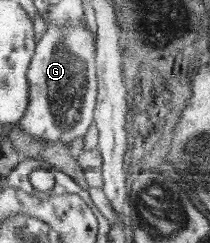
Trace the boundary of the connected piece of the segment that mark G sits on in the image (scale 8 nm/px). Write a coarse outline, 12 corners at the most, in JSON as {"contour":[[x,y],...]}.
{"contour":[[46,26],[16,126],[49,145],[83,137],[97,103],[95,39]]}

